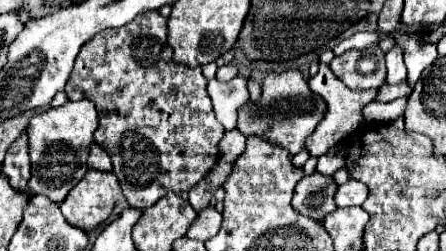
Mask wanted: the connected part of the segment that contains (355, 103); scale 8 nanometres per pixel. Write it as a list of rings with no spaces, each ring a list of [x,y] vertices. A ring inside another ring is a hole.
[[[320,63],[318,73],[308,81],[308,85],[314,93],[318,93],[326,101],[326,107],[328,107],[322,123],[316,127],[316,131],[310,135],[310,139],[306,139],[306,147],[304,147],[310,157],[320,157],[320,155],[328,153],[334,145],[338,145],[340,143],[338,139],[344,139],[346,135],[350,135],[352,131],[358,129],[358,125],[362,123],[362,109],[364,109],[364,105],[374,101],[374,95],[378,95],[378,89],[374,89],[374,91],[350,91],[348,87],[344,87],[344,83],[340,83],[336,79],[336,75],[330,71],[330,67],[322,65],[322,63]]]

